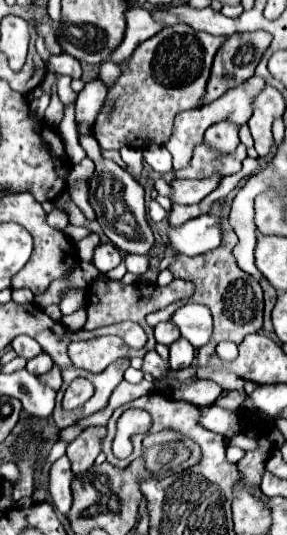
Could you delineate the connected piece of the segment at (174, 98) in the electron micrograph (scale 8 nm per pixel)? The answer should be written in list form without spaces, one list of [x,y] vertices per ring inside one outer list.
[[[184,23],[164,27],[152,39],[140,43],[120,65],[120,77],[108,85],[104,107],[92,129],[100,149],[144,149],[146,143],[168,143],[174,117],[180,111],[202,107],[212,59],[222,43],[224,37],[196,31]]]

